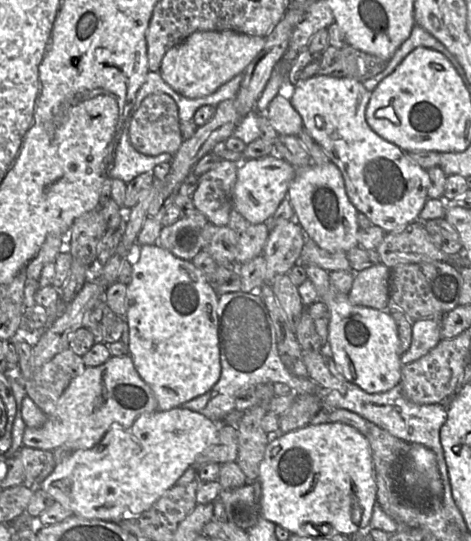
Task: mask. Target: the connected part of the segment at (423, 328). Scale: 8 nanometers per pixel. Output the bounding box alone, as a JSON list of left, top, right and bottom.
[401,317,441,365]

